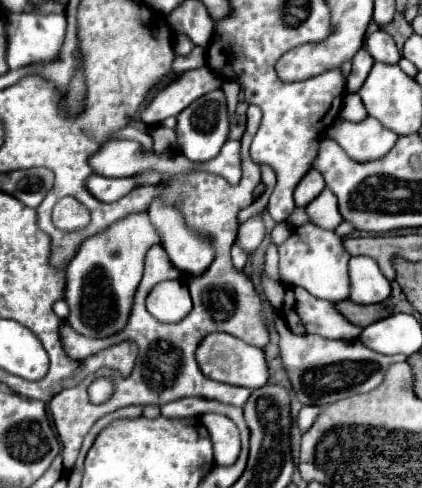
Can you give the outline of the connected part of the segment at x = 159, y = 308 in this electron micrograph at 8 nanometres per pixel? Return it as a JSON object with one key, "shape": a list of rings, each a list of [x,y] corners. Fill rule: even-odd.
{"shape":[[[164,281],[156,285],[148,299],[146,309],[160,323],[178,323],[192,311],[192,299],[188,287],[180,281]]]}

